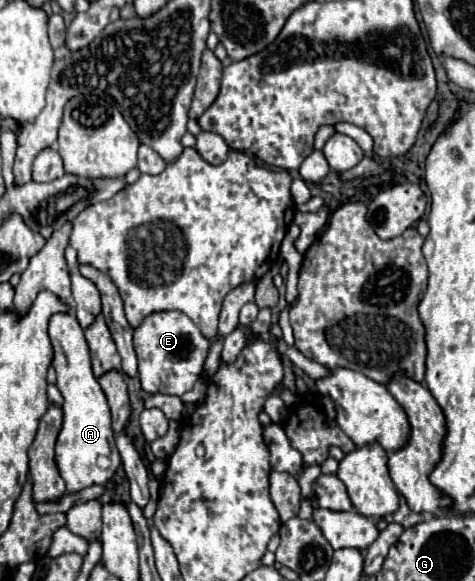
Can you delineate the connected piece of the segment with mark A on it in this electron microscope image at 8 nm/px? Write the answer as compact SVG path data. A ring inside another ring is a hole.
M55 313L49 319L49 337L55 351L53 367L57 371L57 387L63 395L63 429L57 437L55 459L61 477L67 483L67 491L81 491L91 485L105 485L121 466L121 458L115 445L111 413L107 397L93 375L91 351L85 341L83 327L73 313Z

